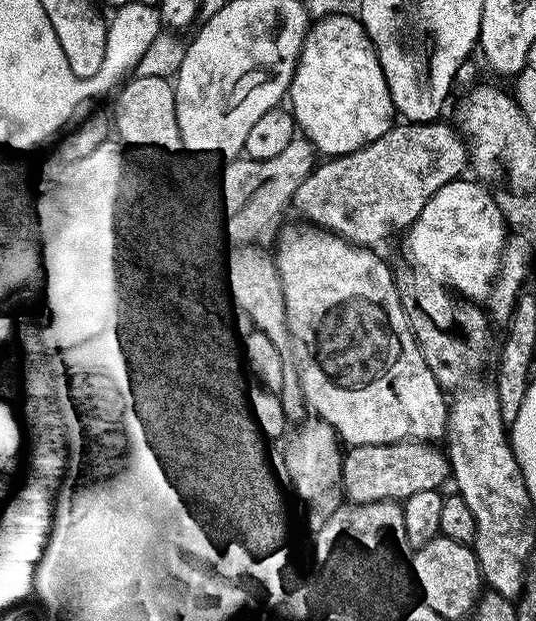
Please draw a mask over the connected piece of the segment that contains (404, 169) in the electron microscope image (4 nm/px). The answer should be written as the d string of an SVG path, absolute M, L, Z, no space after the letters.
M444 122L395 123L380 139L351 153L323 160L323 165L315 164L294 196L299 215L367 247L378 247L393 235L394 229L409 230L420 211L424 211L424 203L440 187L459 180L468 169L468 150L461 132Z

